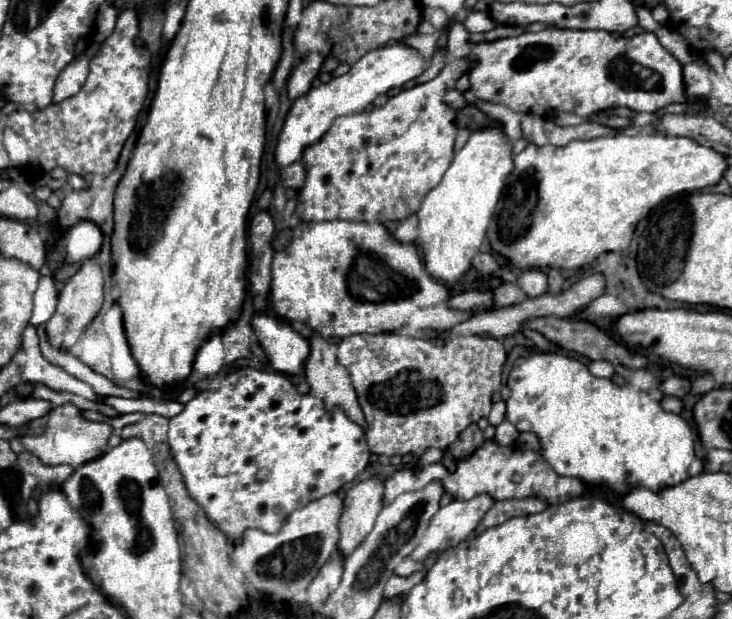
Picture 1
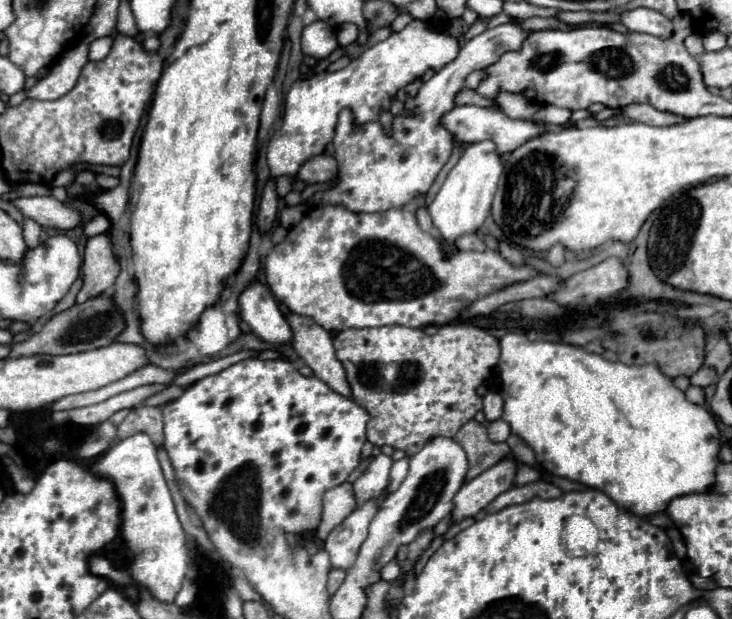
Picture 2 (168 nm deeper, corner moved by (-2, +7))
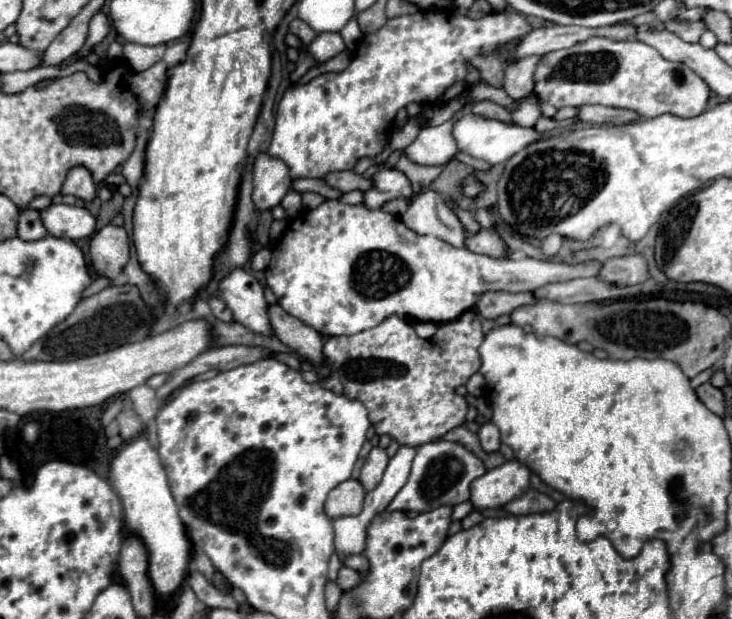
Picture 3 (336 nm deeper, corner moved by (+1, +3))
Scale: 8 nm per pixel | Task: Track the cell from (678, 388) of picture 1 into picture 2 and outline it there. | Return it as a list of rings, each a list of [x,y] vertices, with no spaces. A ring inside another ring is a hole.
[[[702,366],[700,372],[694,374],[690,380],[692,380],[694,386],[702,386],[702,388],[704,386],[710,386],[716,380],[716,370],[714,368],[708,368],[708,366]]]

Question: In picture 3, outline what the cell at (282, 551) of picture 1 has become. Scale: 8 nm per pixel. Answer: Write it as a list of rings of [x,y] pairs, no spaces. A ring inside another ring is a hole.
[[[345,480],[327,496],[325,512],[329,518],[355,516],[363,508],[363,498],[365,498],[363,486],[357,480]]]

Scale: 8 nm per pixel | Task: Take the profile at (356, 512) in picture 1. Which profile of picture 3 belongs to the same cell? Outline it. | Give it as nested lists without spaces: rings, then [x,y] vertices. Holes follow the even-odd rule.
[[[377,446],[377,448],[373,448],[369,452],[369,456],[367,456],[367,460],[365,460],[363,468],[361,468],[361,476],[359,476],[359,482],[363,484],[363,488],[367,492],[371,492],[381,482],[381,476],[385,472],[387,464],[389,464],[389,458],[387,458],[383,448]]]

